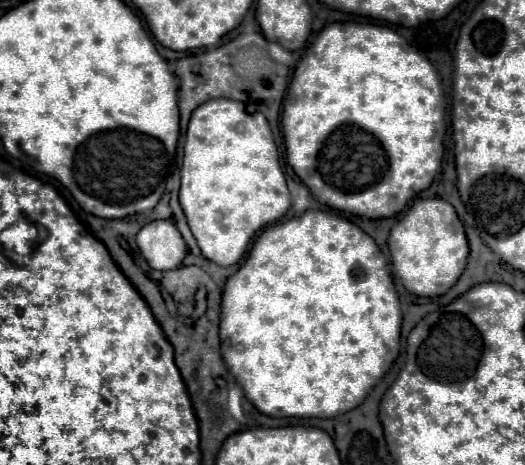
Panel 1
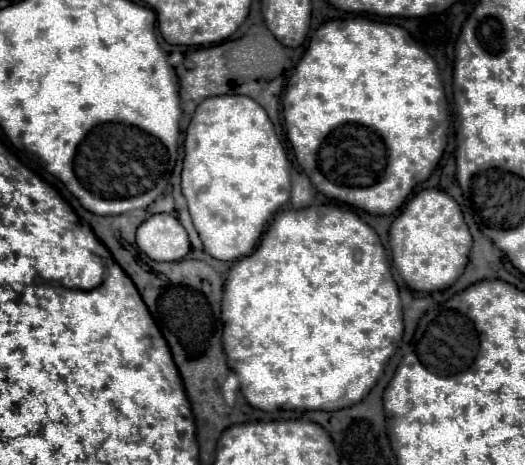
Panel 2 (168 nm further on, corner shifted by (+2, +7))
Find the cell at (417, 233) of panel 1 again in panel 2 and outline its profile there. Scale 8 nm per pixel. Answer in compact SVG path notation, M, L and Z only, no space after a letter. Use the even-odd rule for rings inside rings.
M422 190L414 194L402 214L390 226L392 260L412 290L436 292L452 286L464 272L472 236L458 202L444 190Z

